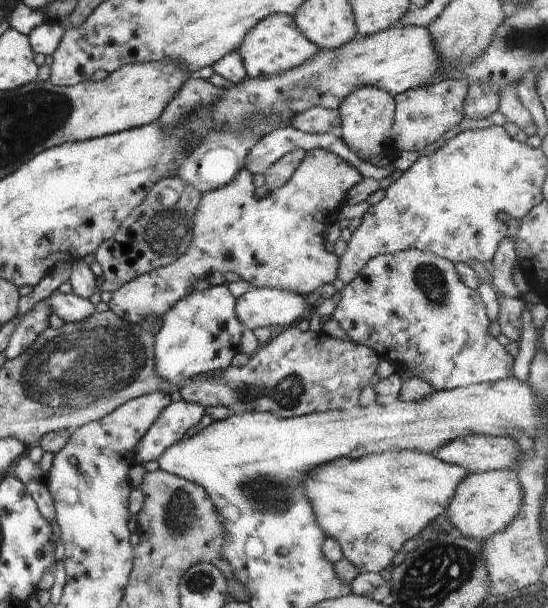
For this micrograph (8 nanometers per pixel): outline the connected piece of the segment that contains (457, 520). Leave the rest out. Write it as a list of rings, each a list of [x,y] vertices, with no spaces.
[[[515,469],[468,473],[460,481],[446,514],[463,537],[483,542],[511,523],[520,510],[522,499],[522,487]]]

